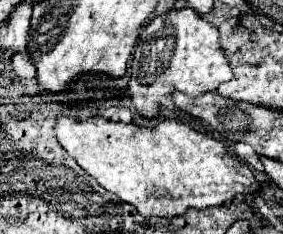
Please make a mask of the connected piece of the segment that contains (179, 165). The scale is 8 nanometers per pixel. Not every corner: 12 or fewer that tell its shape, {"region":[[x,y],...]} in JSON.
{"region":[[58,118],[56,138],[146,218],[261,190],[176,120]]}

